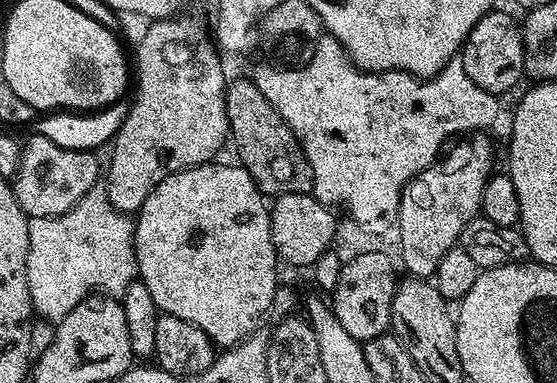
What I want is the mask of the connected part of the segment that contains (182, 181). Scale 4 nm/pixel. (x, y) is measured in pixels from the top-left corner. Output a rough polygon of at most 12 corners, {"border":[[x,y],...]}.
{"border":[[237,163],[165,176],[134,220],[159,313],[225,350],[278,280]]}

